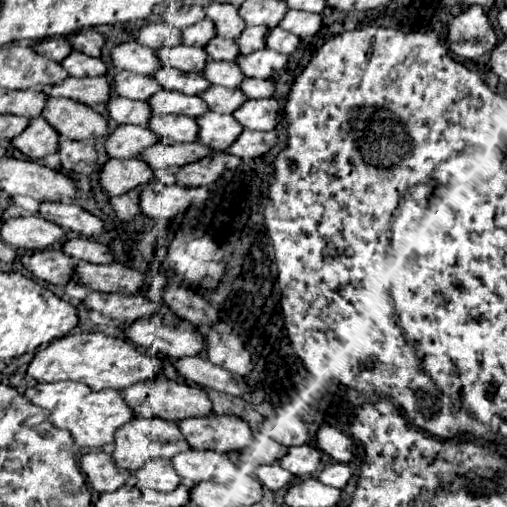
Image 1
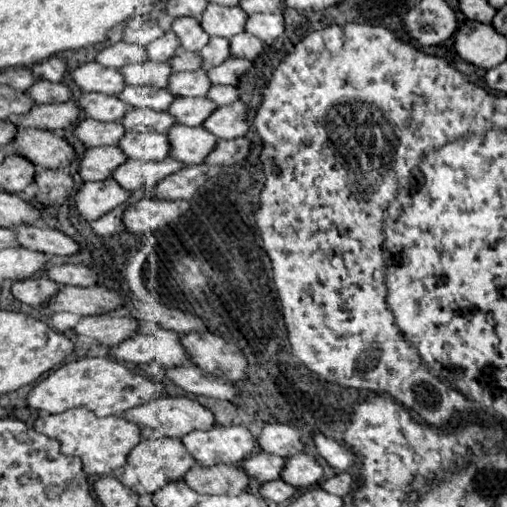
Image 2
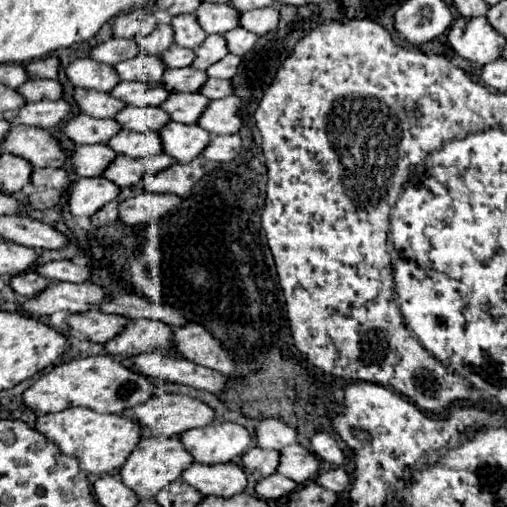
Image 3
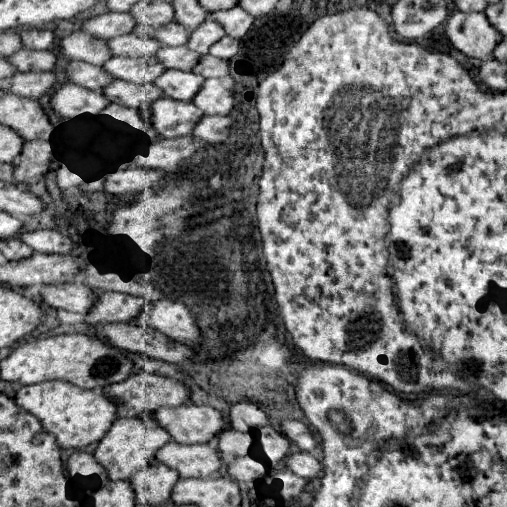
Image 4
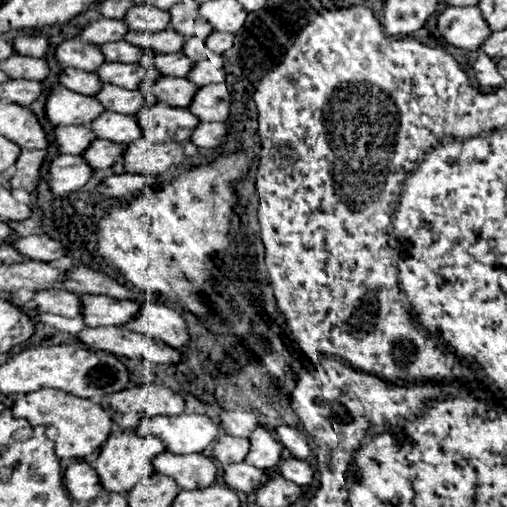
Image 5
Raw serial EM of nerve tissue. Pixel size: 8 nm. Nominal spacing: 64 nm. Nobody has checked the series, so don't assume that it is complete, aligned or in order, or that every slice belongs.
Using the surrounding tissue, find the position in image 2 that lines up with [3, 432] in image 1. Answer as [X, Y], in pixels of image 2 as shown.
[16, 465]

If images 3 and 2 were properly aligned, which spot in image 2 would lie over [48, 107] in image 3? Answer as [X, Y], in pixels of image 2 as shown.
[46, 111]

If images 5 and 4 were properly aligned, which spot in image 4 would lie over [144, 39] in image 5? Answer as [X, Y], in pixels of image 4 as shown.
[142, 33]

